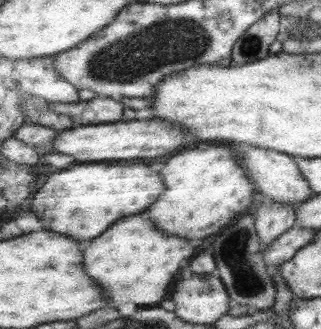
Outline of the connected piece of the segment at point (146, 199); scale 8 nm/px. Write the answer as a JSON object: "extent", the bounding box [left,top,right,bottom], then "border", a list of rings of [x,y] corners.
{"extent":[31,163,168,244],"border":[[[82,163],[68,171],[53,173],[36,192],[31,209],[46,223],[48,230],[74,237],[84,244],[104,235],[116,222],[148,213],[168,189],[162,173],[144,163]]]}

